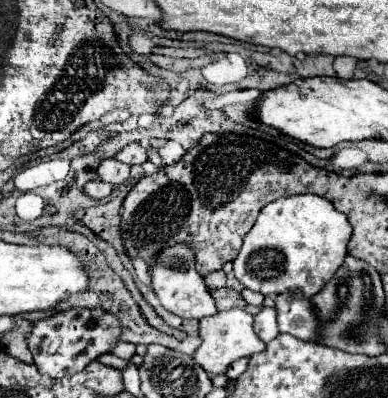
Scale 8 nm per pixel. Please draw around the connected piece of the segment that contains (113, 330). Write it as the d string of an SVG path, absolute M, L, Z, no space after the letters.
M70 309L48 319L36 321L34 329L28 337L28 347L34 355L34 365L38 373L48 375L52 379L70 377L80 373L88 363L92 363L98 355L108 353L110 347L118 341L120 321L104 309Z

